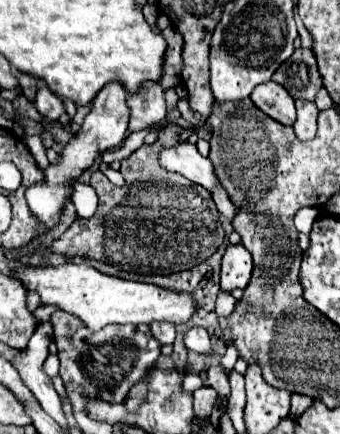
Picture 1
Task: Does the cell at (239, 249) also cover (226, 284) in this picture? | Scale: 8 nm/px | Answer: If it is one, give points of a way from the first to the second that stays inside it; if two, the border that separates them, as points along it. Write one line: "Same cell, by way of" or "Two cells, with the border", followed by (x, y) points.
Same cell, by way of (231, 278)

